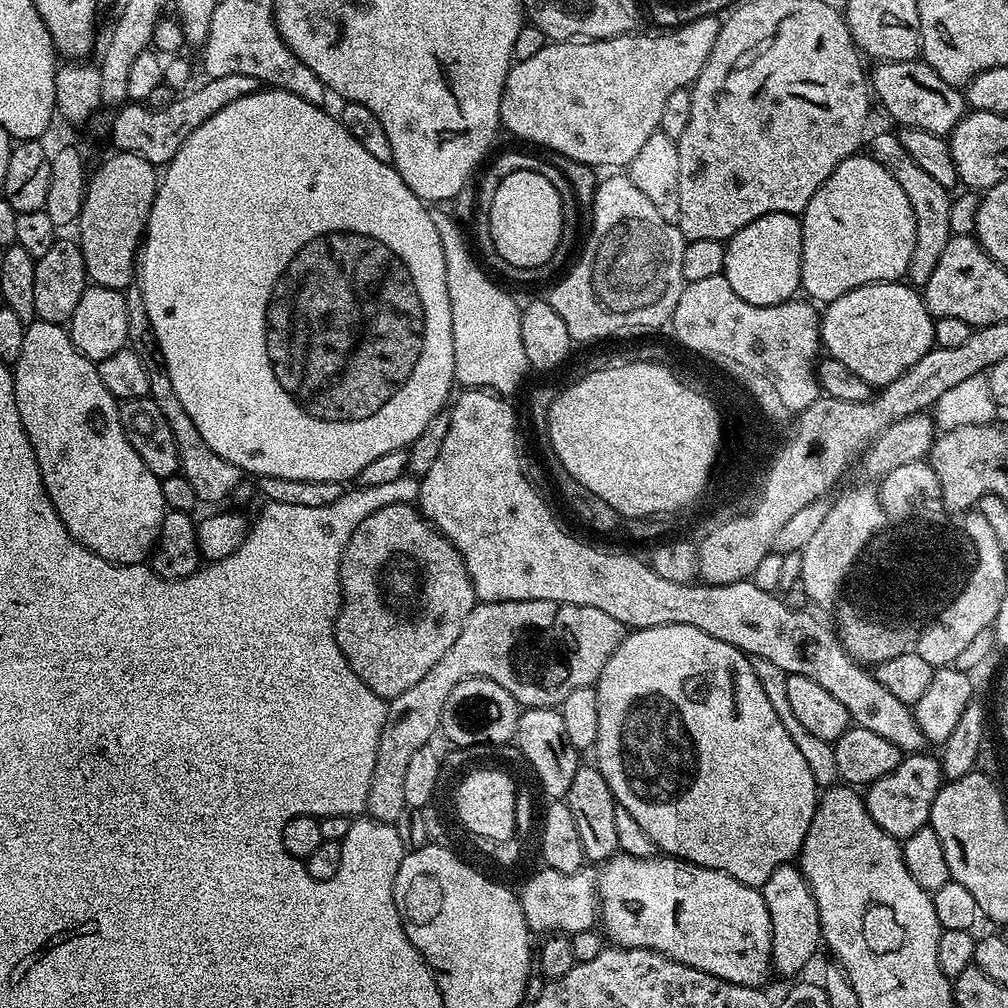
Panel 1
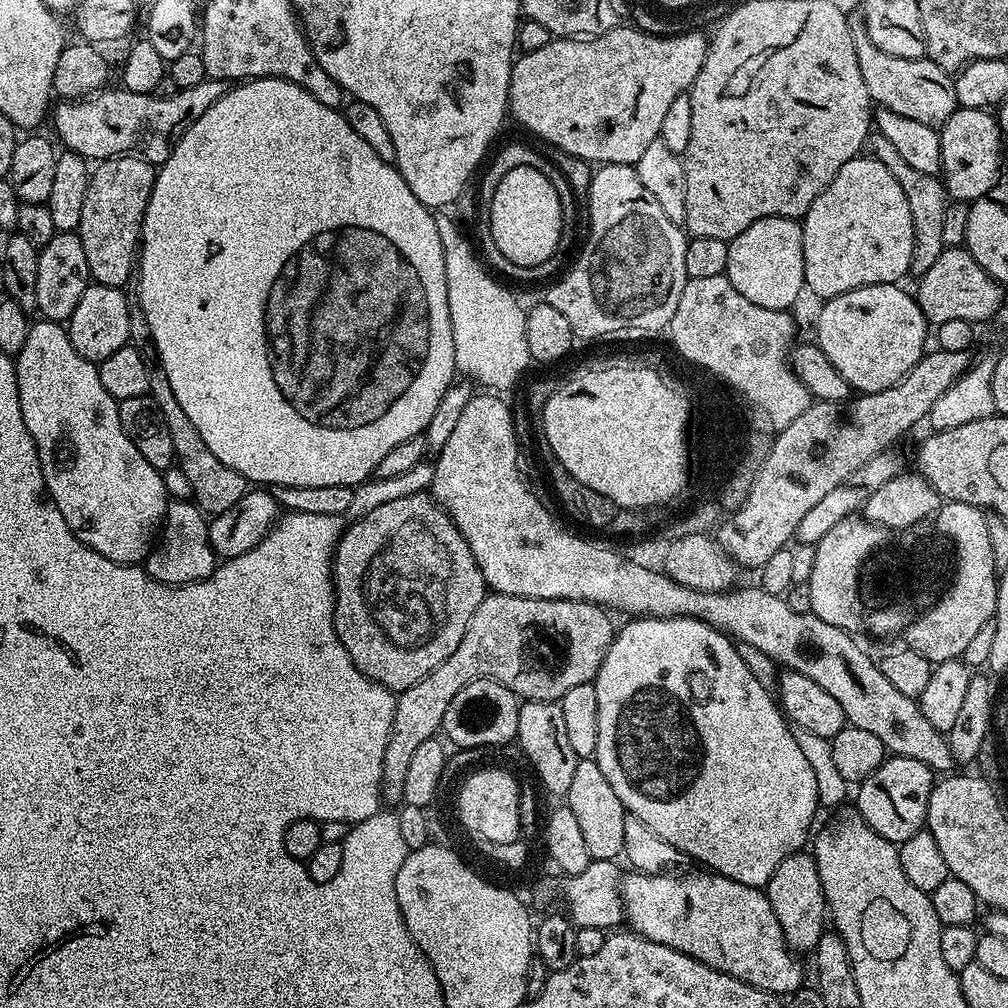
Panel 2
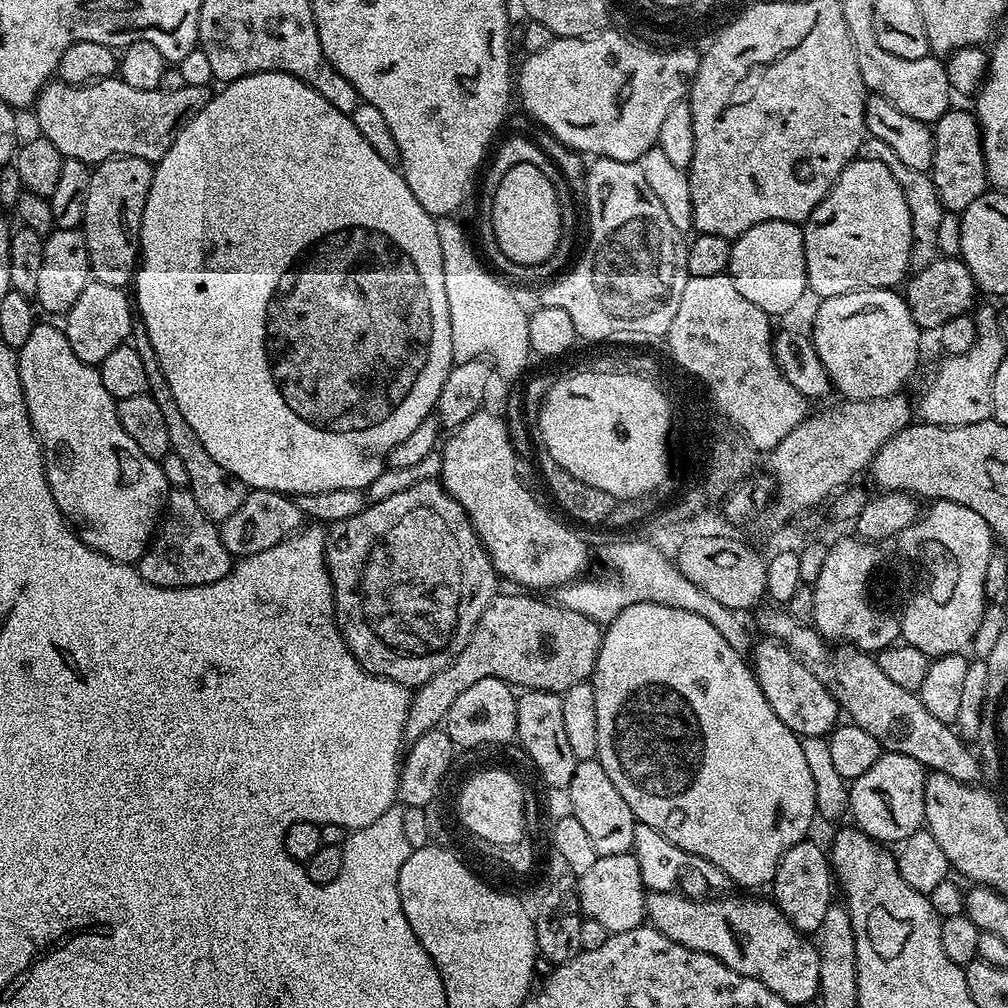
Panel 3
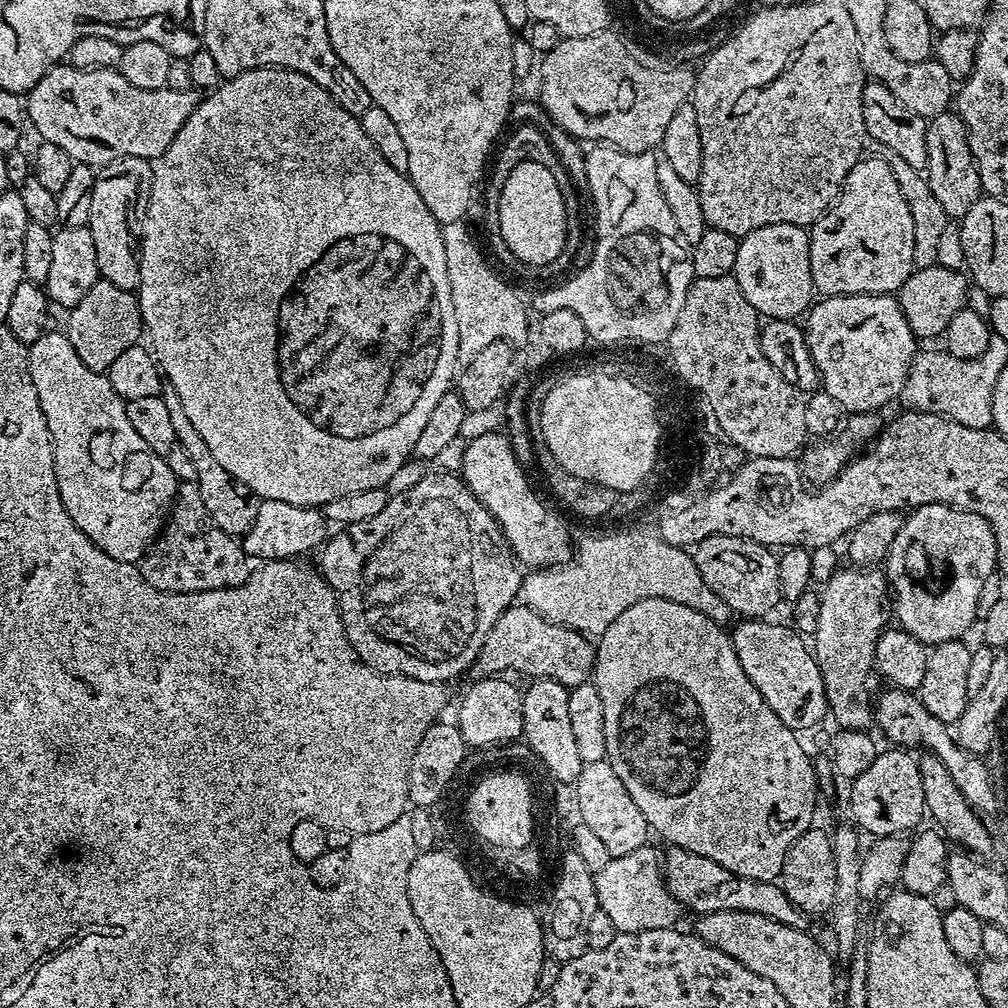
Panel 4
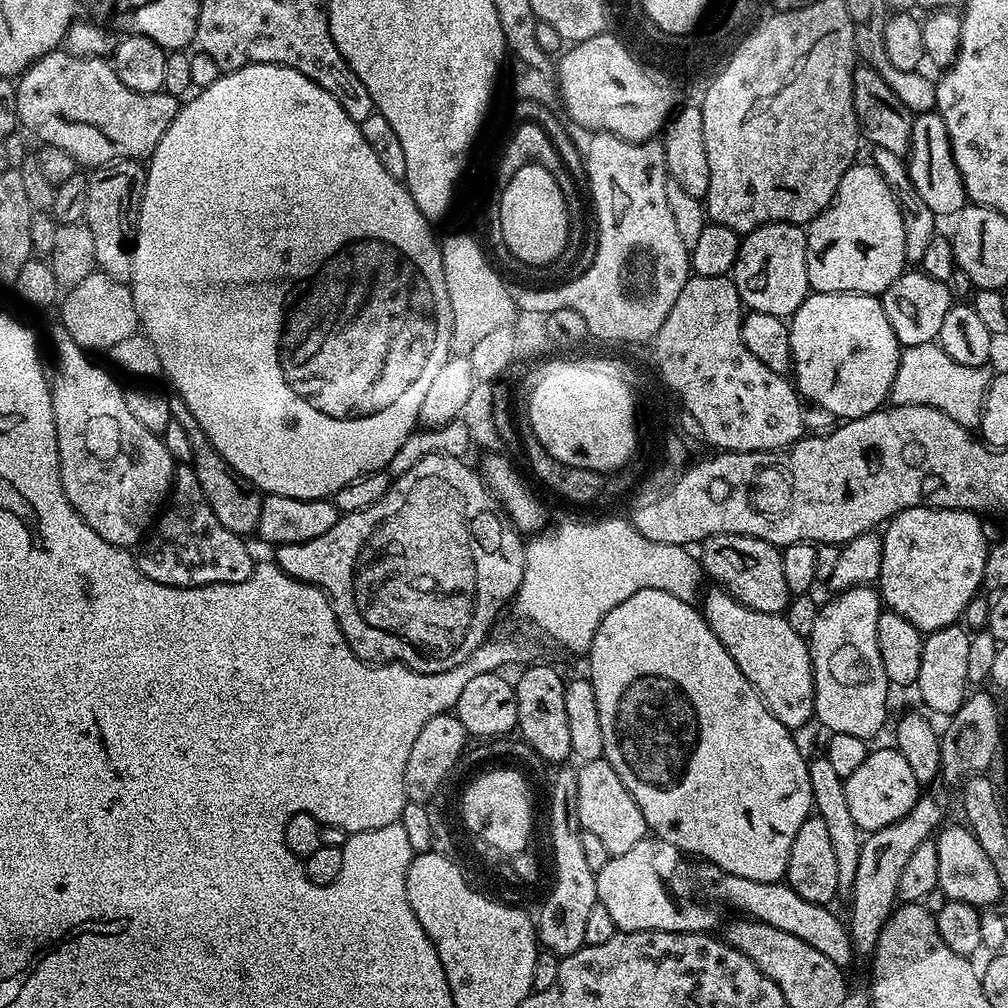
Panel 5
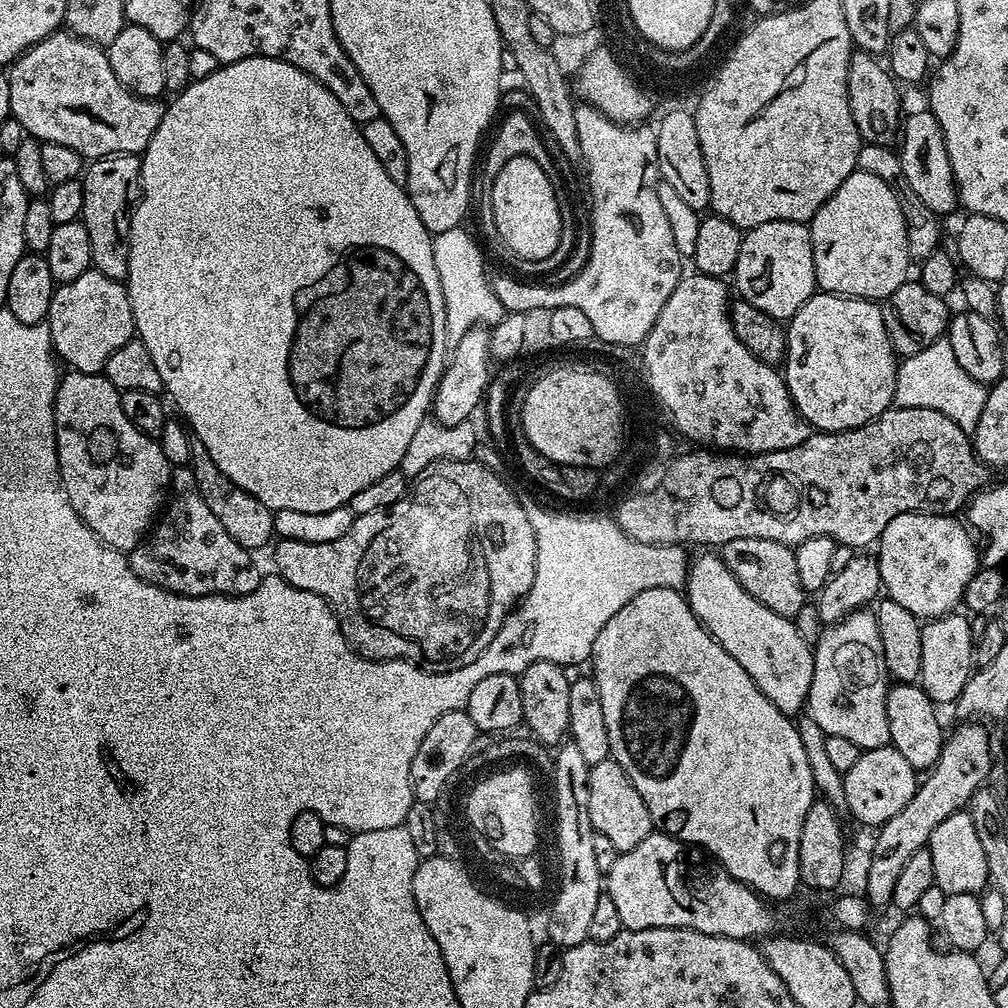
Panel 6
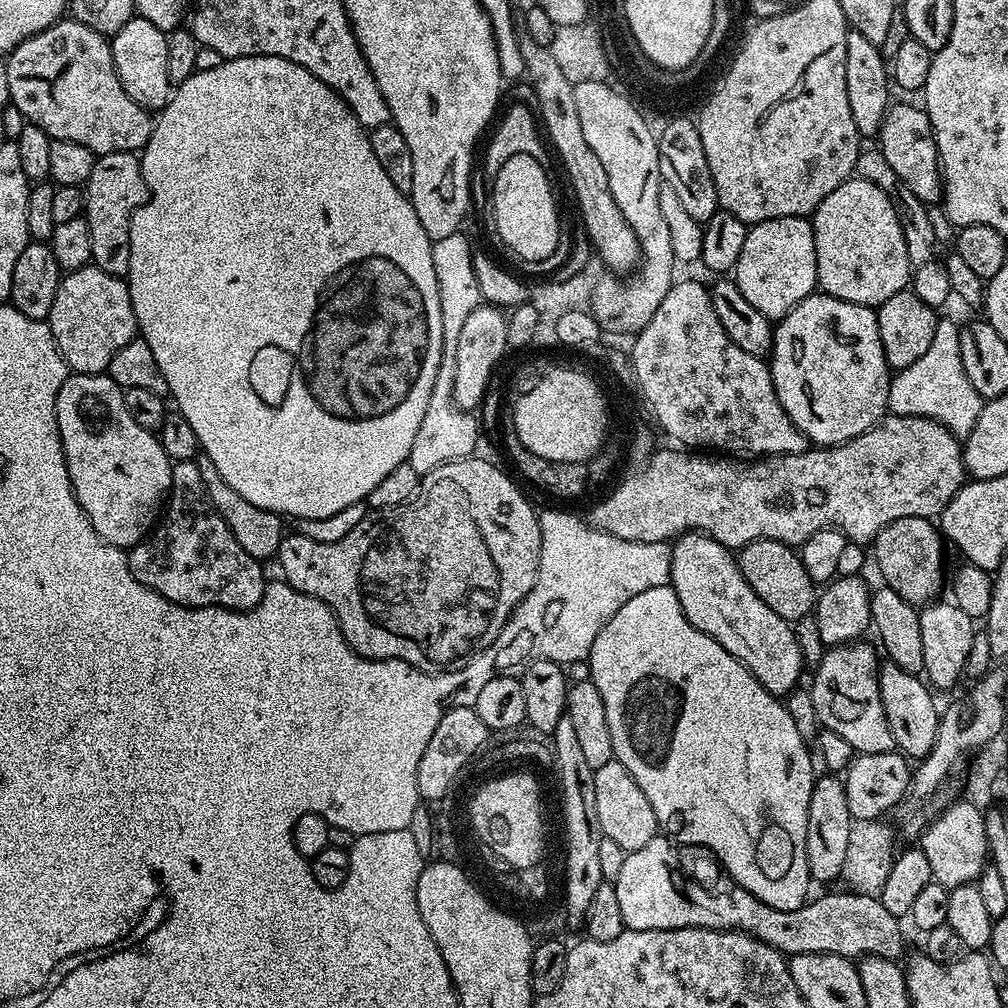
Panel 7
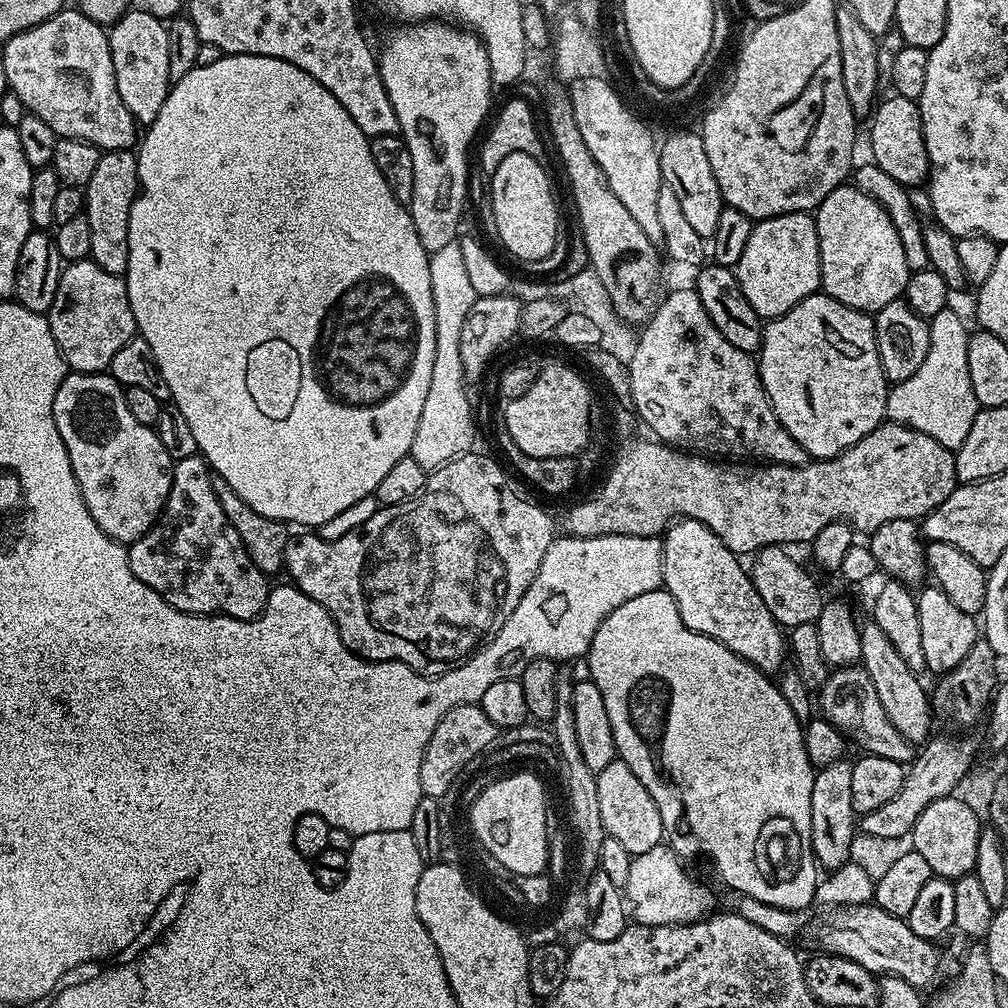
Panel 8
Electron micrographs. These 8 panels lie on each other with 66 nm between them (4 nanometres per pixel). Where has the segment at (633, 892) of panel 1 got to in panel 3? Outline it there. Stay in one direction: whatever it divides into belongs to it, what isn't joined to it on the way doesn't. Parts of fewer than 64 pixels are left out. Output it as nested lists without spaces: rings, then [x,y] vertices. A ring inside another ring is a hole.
[[[677,891],[653,892],[646,900],[646,916],[651,927],[666,934],[666,938],[710,954],[730,970],[762,982],[766,990],[774,990],[790,1006],[815,1001],[820,994],[819,947],[799,932],[771,899],[751,900],[751,895],[736,895],[692,900]]]

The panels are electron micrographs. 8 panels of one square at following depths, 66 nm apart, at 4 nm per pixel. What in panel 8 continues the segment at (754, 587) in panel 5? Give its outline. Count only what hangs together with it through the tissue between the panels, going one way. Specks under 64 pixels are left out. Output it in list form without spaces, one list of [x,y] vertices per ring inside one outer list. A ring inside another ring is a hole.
[[[780,546],[762,548],[751,557],[752,568],[750,564],[752,585],[758,590],[762,602],[766,602],[766,610],[770,610],[776,623],[785,630],[803,624],[815,624],[826,603],[826,596],[820,593],[815,578],[788,552],[791,551]]]

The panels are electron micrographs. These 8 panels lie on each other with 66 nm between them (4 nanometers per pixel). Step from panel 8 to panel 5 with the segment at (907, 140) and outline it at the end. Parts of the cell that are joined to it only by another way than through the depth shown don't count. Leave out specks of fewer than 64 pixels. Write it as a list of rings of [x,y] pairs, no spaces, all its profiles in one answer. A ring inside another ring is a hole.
[[[933,110],[921,112],[912,122],[912,147],[906,157],[908,166],[908,179],[918,190],[922,202],[930,206],[930,210],[936,217],[955,218],[969,203],[968,191],[964,188],[964,178],[955,162],[952,153],[952,142],[946,128],[946,122],[942,122],[940,113]]]

